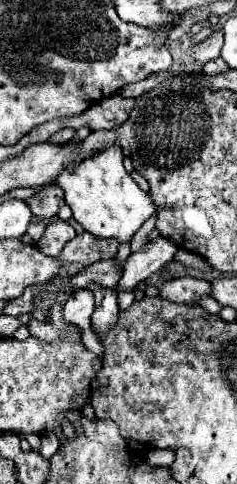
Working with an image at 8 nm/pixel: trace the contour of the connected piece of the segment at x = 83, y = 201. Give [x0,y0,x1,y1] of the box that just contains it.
[57,147,157,243]

